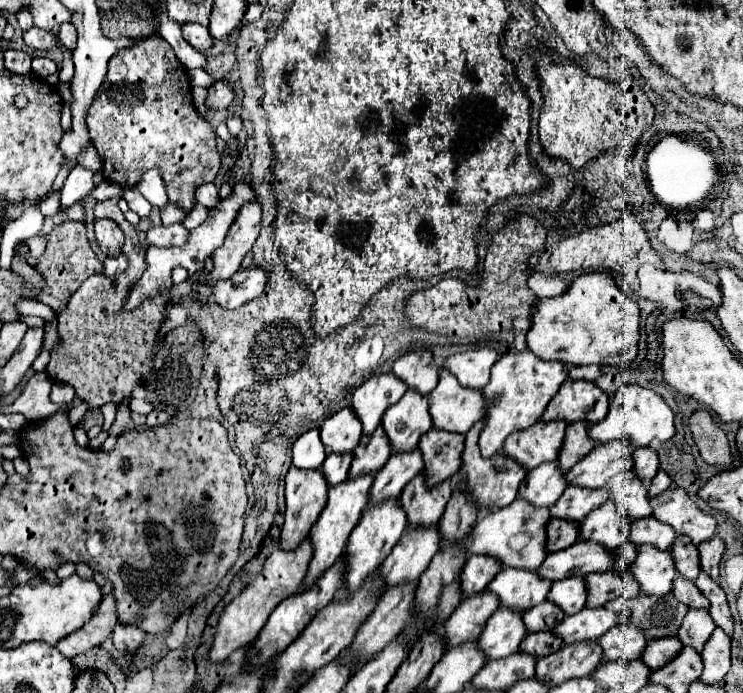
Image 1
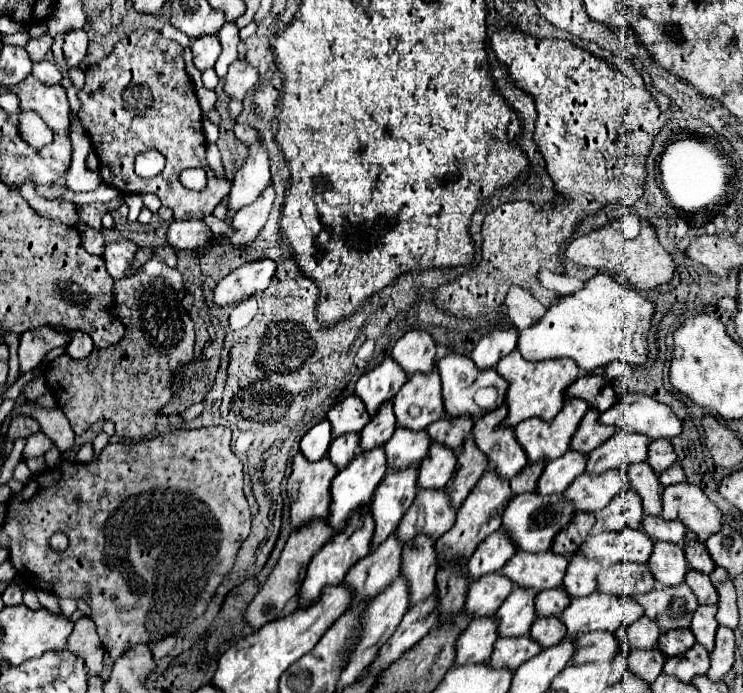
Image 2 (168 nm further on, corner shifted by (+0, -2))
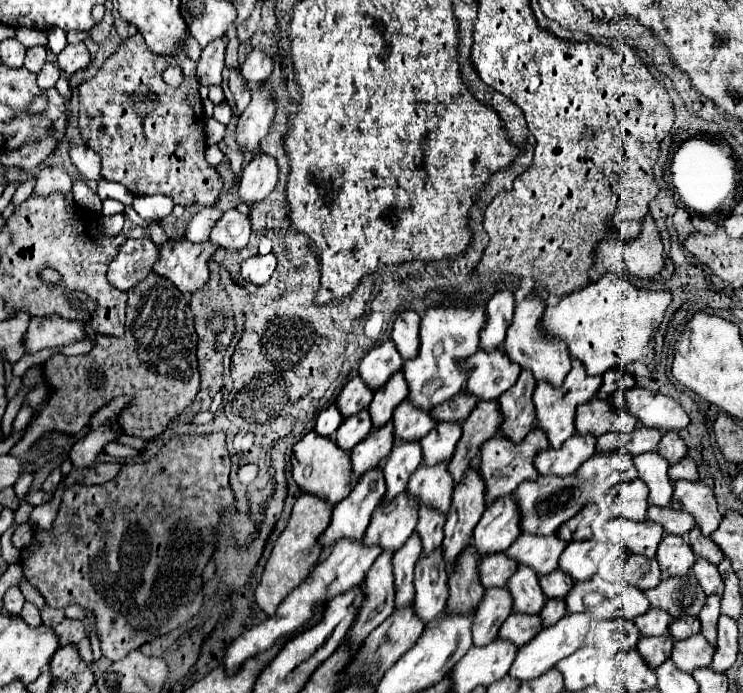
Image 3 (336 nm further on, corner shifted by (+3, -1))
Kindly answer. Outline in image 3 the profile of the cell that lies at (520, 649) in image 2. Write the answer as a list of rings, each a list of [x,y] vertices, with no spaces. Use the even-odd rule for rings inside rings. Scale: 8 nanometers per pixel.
[[[511,613],[505,623],[499,629],[499,637],[501,639],[509,639],[511,643],[515,643],[517,647],[525,645],[529,639],[533,639],[533,635],[537,635],[541,631],[541,617],[539,615],[521,615],[521,613]]]

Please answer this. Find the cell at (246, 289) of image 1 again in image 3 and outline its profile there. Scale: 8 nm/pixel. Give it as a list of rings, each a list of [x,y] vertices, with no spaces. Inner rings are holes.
[[[255,255],[243,261],[241,265],[241,277],[253,285],[263,285],[269,281],[269,277],[275,271],[275,255]]]

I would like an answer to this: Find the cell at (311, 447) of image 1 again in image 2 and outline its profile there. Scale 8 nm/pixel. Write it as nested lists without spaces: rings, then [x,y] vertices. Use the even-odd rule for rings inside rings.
[[[320,422],[314,428],[310,428],[304,438],[300,440],[300,452],[306,460],[318,462],[326,456],[332,442],[332,428],[328,428],[328,422]]]

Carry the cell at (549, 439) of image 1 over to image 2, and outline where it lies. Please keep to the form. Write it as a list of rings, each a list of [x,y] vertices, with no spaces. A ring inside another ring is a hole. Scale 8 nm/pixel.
[[[568,400],[568,404],[564,404],[560,414],[550,422],[542,420],[520,422],[514,428],[514,432],[528,460],[536,464],[540,460],[550,462],[562,456],[570,448],[570,440],[586,410],[588,406],[584,406],[582,400]]]

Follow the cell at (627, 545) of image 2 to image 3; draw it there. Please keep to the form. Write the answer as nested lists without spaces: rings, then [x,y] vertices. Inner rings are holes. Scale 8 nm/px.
[[[615,517],[605,525],[607,537],[611,543],[623,543],[631,553],[645,555],[649,559],[655,557],[659,541],[663,539],[663,527],[653,521],[631,521],[623,517]]]

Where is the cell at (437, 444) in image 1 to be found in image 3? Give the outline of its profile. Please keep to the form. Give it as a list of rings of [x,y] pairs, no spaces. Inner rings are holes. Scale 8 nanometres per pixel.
[[[459,391],[457,395],[453,395],[453,399],[441,403],[439,407],[433,407],[431,417],[435,417],[437,421],[465,421],[475,405],[477,399],[473,399],[473,395],[469,395],[467,391]]]

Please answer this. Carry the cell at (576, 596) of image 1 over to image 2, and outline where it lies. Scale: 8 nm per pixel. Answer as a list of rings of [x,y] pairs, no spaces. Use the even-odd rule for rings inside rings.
[[[580,554],[570,558],[570,564],[566,568],[566,576],[562,582],[564,592],[570,598],[582,598],[590,596],[596,590],[596,576],[600,572],[600,564],[596,560],[588,560]]]

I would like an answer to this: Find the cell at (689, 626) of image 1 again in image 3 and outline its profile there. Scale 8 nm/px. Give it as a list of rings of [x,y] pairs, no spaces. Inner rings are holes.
[[[709,595],[705,607],[699,613],[701,619],[701,633],[705,635],[705,639],[715,647],[717,645],[717,617],[719,617],[719,603],[721,597],[719,595]]]

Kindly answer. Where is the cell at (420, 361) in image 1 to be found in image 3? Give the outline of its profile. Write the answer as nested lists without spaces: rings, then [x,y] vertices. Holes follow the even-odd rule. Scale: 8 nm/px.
[[[403,311],[393,323],[391,339],[395,341],[397,351],[401,353],[403,359],[413,359],[413,355],[417,355],[419,321],[421,321],[421,317],[415,311]]]

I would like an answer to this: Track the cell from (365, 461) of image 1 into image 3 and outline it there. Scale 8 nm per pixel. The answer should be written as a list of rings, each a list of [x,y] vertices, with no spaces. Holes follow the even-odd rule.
[[[397,371],[383,387],[375,391],[375,397],[369,405],[369,413],[373,419],[373,427],[385,425],[391,417],[395,407],[409,395],[409,387],[405,387],[405,379],[401,371]]]

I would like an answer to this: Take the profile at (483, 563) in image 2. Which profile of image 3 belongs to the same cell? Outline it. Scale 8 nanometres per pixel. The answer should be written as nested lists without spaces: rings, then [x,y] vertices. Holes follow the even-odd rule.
[[[513,495],[499,497],[491,505],[487,505],[481,521],[473,529],[473,543],[481,557],[487,553],[507,551],[509,545],[517,539],[517,535],[521,533],[521,513],[517,509],[519,507]]]

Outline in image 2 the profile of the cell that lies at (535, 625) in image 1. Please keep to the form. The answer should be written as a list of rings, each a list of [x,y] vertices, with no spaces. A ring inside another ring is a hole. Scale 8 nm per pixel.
[[[552,588],[552,592],[540,592],[540,596],[536,596],[536,614],[558,618],[568,604],[568,594],[562,588]]]

